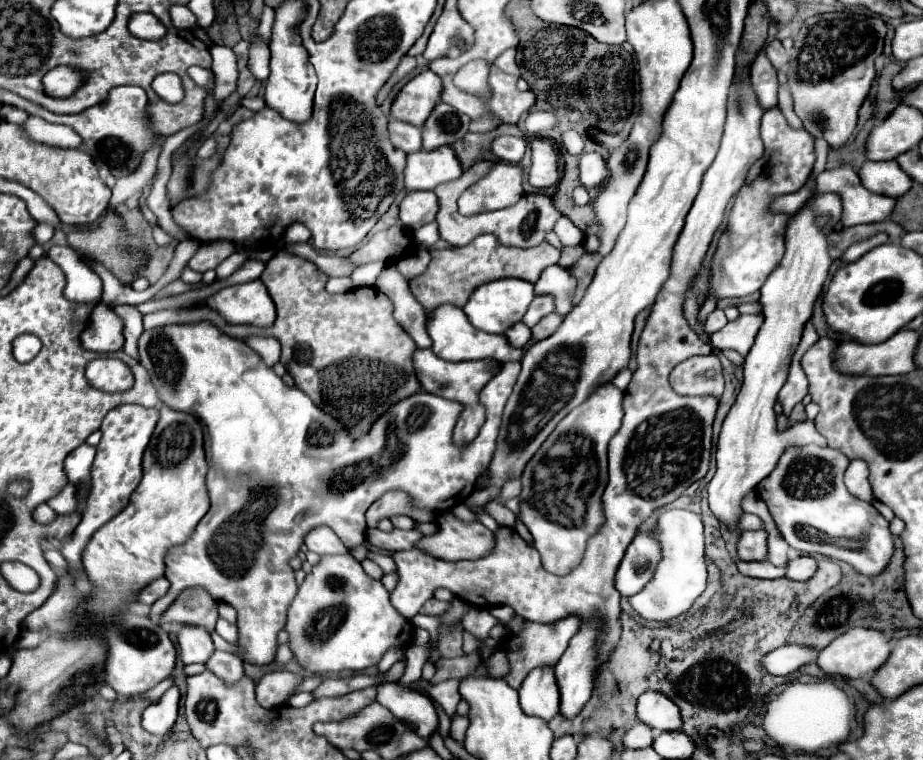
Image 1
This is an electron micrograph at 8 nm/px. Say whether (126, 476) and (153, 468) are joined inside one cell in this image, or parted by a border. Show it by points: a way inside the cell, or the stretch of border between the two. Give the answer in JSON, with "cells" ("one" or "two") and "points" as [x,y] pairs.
{"cells":"two","points":[[116,515],[126,508],[132,493],[142,480],[143,456],[155,429]]}

